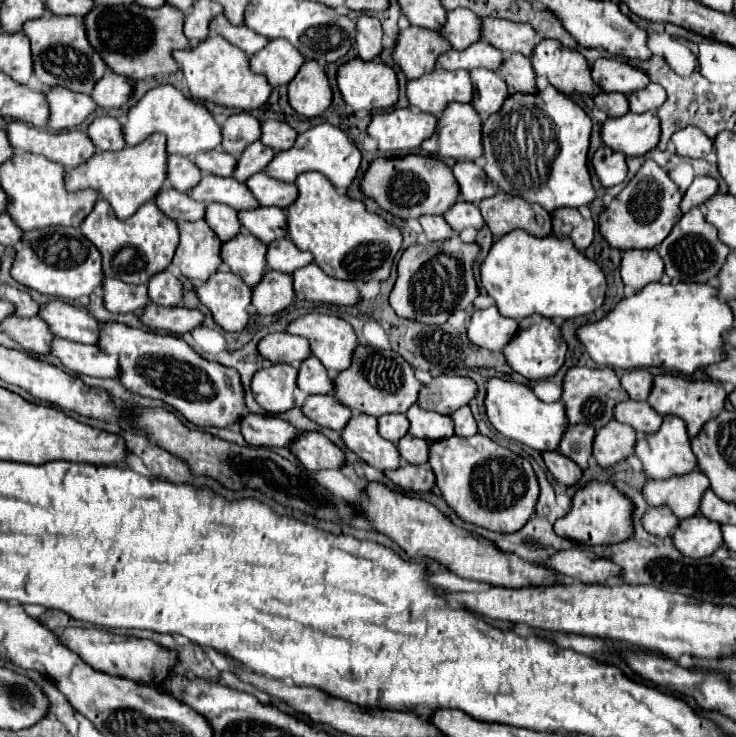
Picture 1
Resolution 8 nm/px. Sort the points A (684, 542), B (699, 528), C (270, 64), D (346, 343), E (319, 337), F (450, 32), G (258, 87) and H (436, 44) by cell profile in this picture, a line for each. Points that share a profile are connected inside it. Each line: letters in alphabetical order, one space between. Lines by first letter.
A B
C
D E
F
G
H

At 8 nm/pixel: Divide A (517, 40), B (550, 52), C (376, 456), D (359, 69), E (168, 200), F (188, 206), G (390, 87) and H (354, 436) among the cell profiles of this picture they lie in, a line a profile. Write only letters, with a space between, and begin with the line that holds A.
A
B
C H
D G
E F

